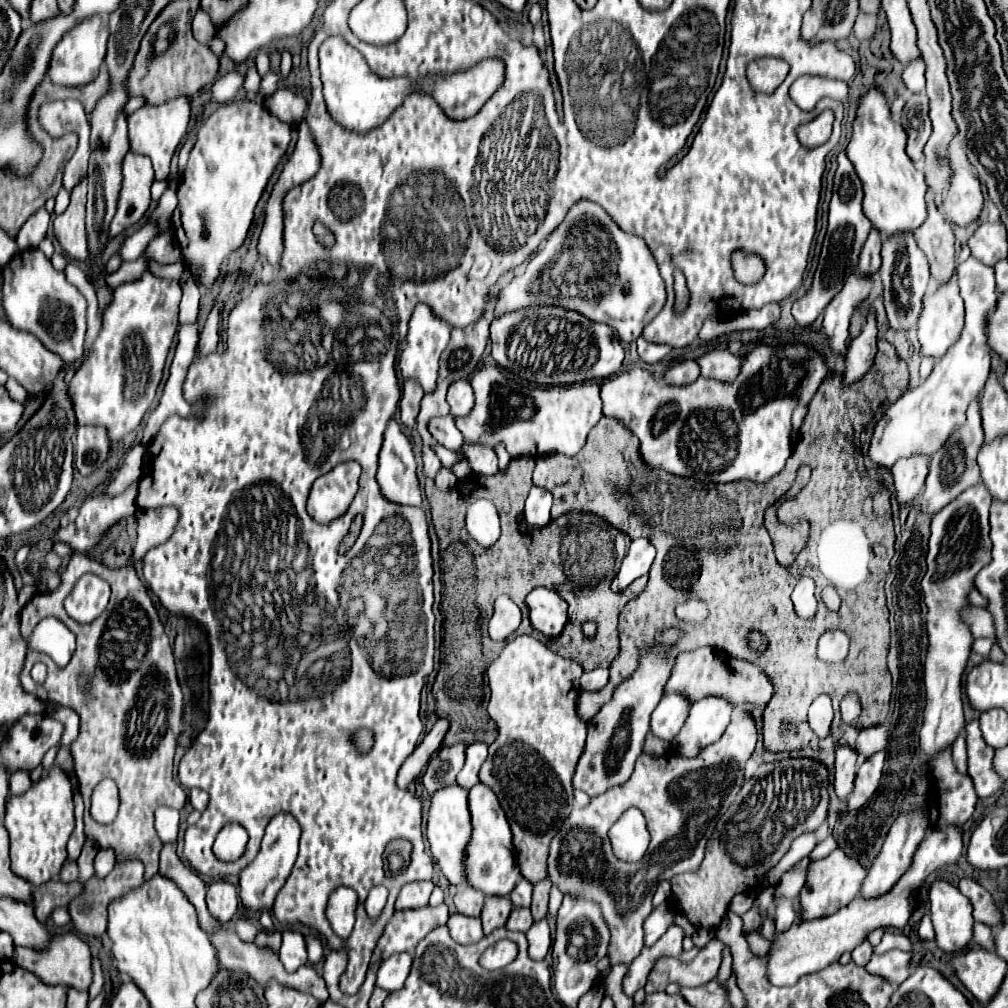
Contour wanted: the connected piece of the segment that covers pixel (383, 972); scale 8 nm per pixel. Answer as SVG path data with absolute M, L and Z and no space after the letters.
M399 953L383 961L377 973L377 987L387 989L387 991L401 989L411 971L411 963L413 963L411 953Z

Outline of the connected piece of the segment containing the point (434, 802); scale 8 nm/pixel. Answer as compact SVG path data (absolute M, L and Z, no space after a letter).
M449 785L439 791L435 791L429 799L429 811L427 811L427 839L431 855L435 857L437 865L445 873L445 877L457 885L465 881L463 873L463 845L467 845L467 839L471 837L471 821L467 815L467 791L461 785Z

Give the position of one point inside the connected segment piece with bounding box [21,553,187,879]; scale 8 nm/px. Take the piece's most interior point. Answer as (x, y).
(129, 728)

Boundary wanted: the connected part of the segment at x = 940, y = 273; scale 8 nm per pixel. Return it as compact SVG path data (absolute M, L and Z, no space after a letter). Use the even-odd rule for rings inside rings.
M927 197L927 219L925 223L915 231L917 247L925 253L931 267L931 277L937 281L937 285L947 283L957 267L957 255L955 255L955 237L951 225L943 219L941 211L931 203L931 197Z

